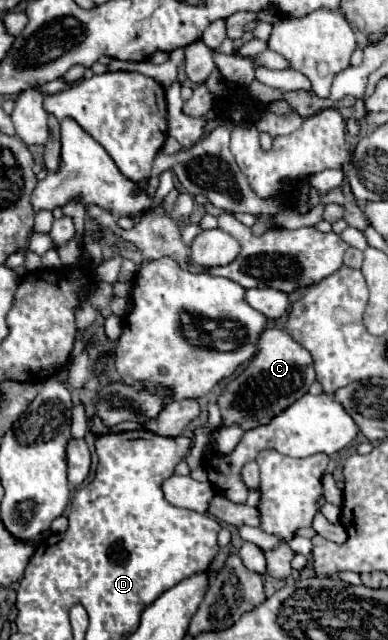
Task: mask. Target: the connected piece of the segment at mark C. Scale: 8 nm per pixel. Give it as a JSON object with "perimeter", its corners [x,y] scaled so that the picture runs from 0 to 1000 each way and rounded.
{"perimeter":[[[686,513],[675,528],[665,531],[665,550],[634,578],[608,588],[582,609],[562,622],[562,634],[572,644],[572,666],[593,666],[619,659],[629,672],[644,672],[670,663],[691,663],[691,656],[747,634],[758,625],[784,619],[799,600],[814,594],[799,550],[763,534],[727,513]]]}

